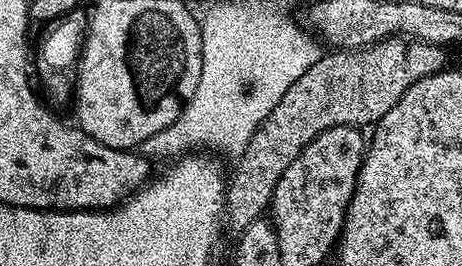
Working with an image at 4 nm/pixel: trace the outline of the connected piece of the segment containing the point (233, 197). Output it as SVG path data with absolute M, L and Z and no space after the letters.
M385 38L383 42L376 42L373 46L361 46L359 50L337 50L324 52L316 64L311 65L298 80L291 84L286 94L282 96L274 110L266 116L261 126L250 138L249 144L235 159L236 171L227 179L224 193L223 217L227 219L226 226L233 230L233 235L239 236L254 220L258 220L271 207L274 188L278 180L298 160L302 148L310 144L322 132L335 126L354 126L357 128L375 127L377 122L402 100L402 96L411 86L418 84L431 74L437 74L445 69L445 47L417 42L415 38Z

